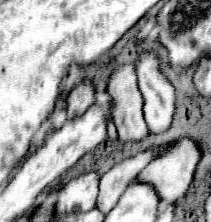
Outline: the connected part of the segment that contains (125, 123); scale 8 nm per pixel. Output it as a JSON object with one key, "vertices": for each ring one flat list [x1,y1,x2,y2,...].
{"vertices":[[130,63,116,67,108,79,106,91,112,103,112,119,120,141,138,141,148,135,142,113,142,93,136,85,136,73]]}

